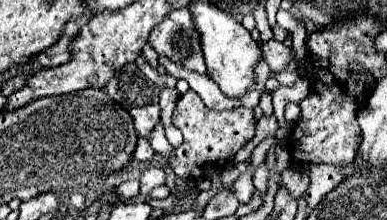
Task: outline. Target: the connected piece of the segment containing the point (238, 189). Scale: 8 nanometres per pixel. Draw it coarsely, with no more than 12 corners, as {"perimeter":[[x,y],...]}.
{"perimeter":[[243,173],[231,187],[231,191],[249,203],[253,195],[253,175]]}

